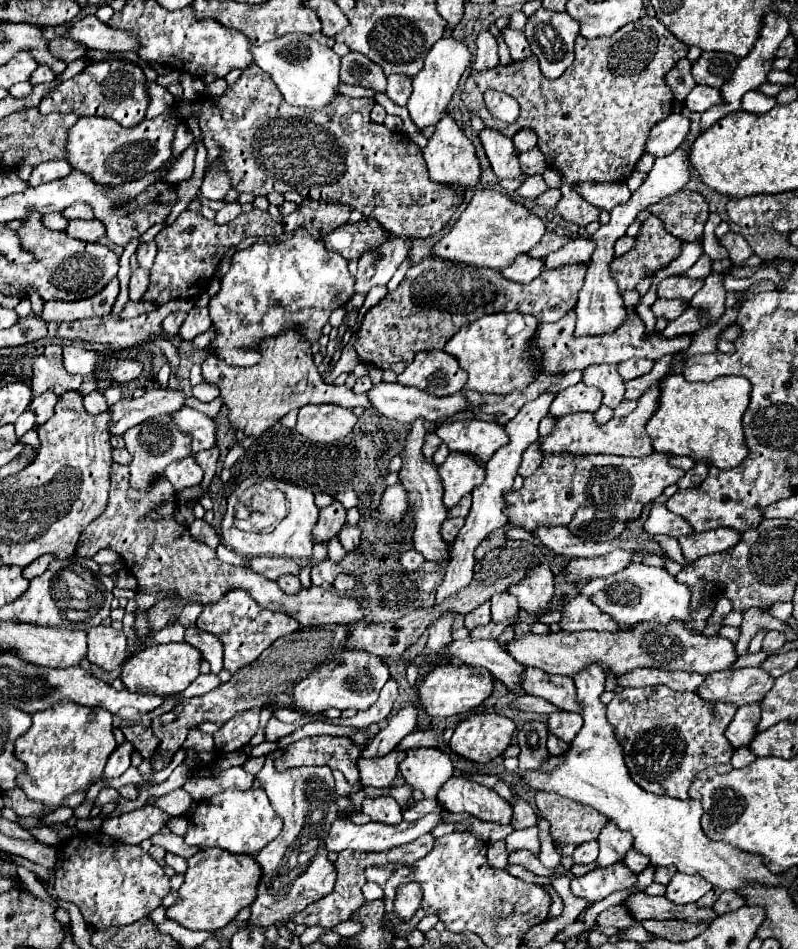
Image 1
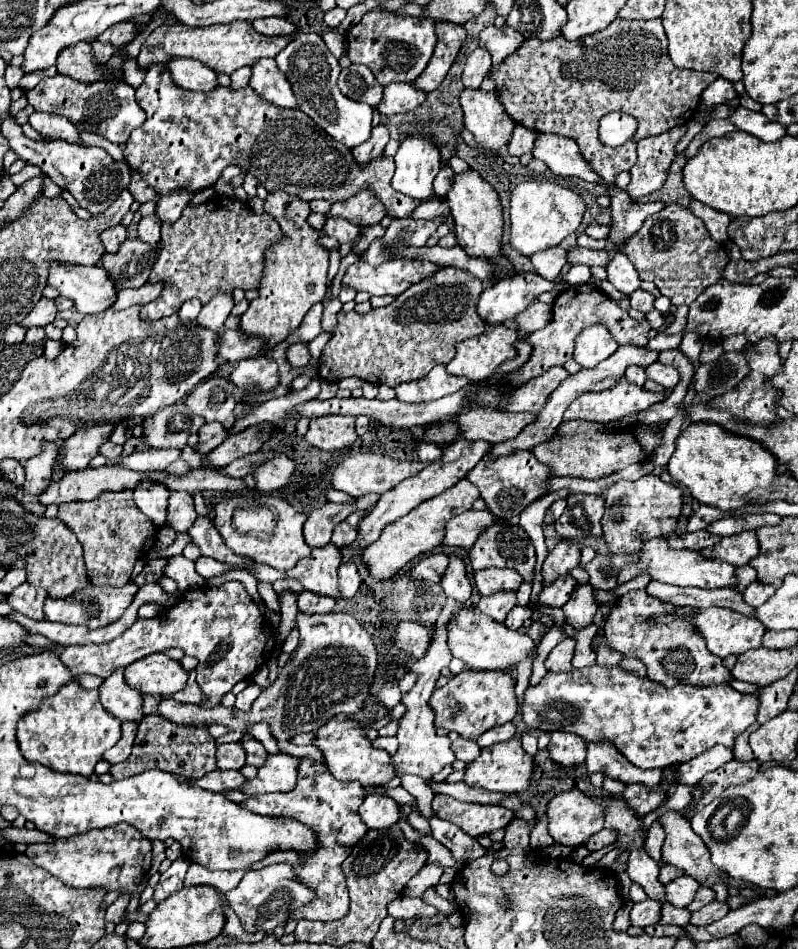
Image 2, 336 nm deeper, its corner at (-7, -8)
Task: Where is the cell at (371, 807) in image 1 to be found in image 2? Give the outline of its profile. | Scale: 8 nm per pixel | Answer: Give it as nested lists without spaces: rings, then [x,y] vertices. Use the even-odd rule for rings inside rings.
[[[369,794],[359,806],[359,814],[369,828],[391,828],[399,820],[399,804],[389,796]]]

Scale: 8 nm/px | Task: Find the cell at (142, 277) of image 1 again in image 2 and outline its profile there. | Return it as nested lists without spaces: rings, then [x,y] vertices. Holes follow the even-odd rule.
[[[147,216],[139,222],[139,230],[137,230],[137,238],[149,246],[157,246],[159,244],[159,222],[155,216]]]

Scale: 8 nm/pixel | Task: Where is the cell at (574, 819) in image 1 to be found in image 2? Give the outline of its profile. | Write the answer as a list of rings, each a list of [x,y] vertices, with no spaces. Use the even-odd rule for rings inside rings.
[[[581,790],[559,792],[547,806],[549,834],[557,844],[581,846],[603,828],[603,806]]]

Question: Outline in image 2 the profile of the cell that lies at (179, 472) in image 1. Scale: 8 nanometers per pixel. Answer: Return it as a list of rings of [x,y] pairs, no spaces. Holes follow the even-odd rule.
[[[171,492],[167,508],[167,524],[177,532],[187,532],[195,520],[197,512],[193,506],[193,496],[185,492]]]

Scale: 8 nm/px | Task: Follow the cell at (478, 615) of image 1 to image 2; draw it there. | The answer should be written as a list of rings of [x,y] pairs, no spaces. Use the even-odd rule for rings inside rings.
[[[493,594],[487,598],[481,598],[477,604],[477,610],[491,616],[495,622],[503,622],[507,612],[517,604],[515,594]]]

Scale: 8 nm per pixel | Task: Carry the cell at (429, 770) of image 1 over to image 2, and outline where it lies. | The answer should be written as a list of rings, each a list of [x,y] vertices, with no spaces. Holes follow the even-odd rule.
[[[447,598],[443,610],[439,612],[439,618],[437,622],[433,624],[433,630],[431,630],[431,644],[425,652],[423,658],[419,658],[413,668],[411,668],[411,674],[417,676],[417,682],[415,686],[403,694],[401,702],[405,704],[405,714],[399,718],[399,730],[397,730],[397,740],[399,740],[399,748],[397,752],[391,756],[393,762],[395,762],[395,770],[397,774],[415,774],[415,776],[421,776],[423,780],[431,780],[433,774],[441,772],[447,764],[453,764],[455,760],[455,754],[451,750],[451,740],[449,738],[443,738],[435,732],[435,726],[433,726],[433,710],[429,706],[429,698],[435,690],[435,682],[439,680],[441,676],[441,668],[443,666],[449,666],[451,662],[451,650],[447,646],[447,632],[449,632],[449,620],[459,614],[459,610],[463,608],[463,604],[455,598]]]

